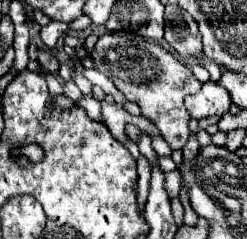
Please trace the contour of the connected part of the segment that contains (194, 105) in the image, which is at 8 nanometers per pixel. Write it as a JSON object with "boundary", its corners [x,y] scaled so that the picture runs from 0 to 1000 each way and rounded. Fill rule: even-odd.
{"boundary":[[[846,339],[822,347],[806,389],[749,406],[749,448],[781,498],[814,498],[846,481],[911,481],[935,448],[935,406],[919,372]]]}

